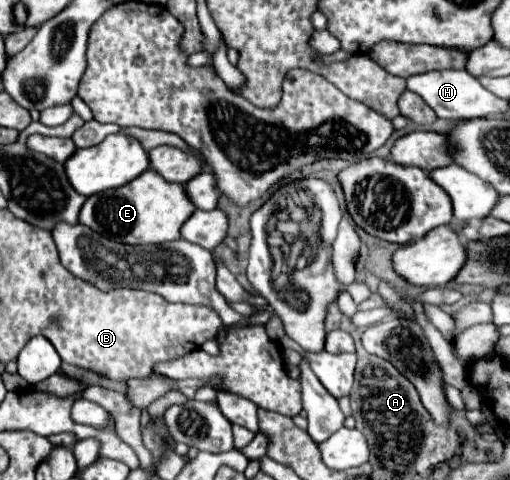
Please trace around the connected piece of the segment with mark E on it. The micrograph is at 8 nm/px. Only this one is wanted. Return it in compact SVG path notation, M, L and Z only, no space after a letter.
M146 169L138 179L134 179L134 183L128 183L126 187L88 197L80 211L80 223L118 243L148 245L180 239L180 227L192 213L194 205L188 201L184 185L168 183L156 171Z

